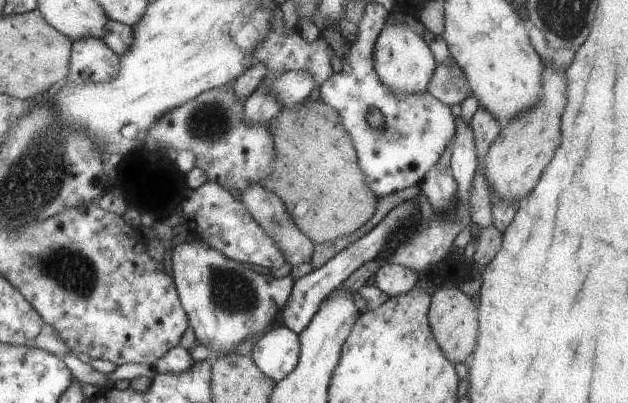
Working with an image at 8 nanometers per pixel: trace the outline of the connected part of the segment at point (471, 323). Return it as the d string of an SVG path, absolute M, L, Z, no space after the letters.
M458 287L440 288L431 297L427 312L429 327L444 356L455 364L467 363L476 348L479 335L479 310L477 303Z

